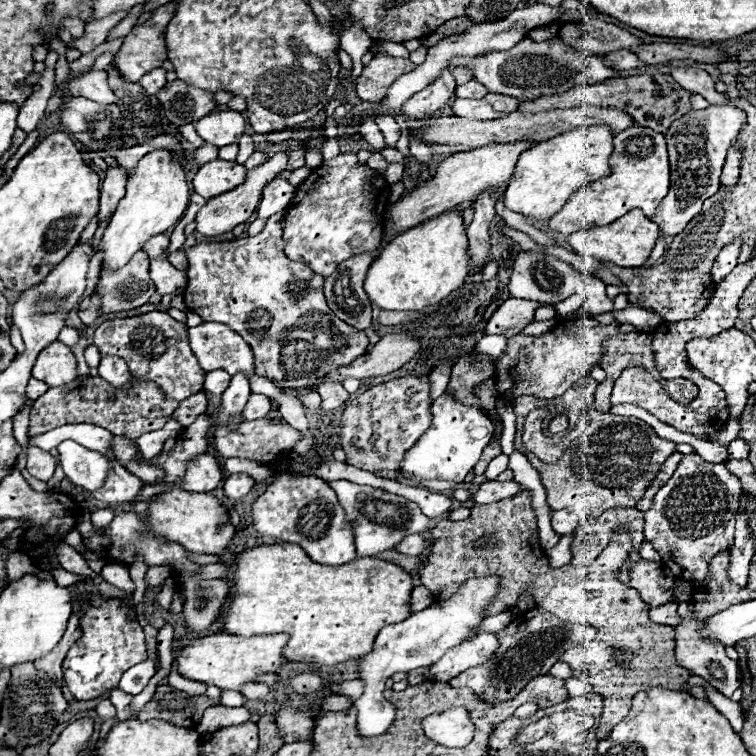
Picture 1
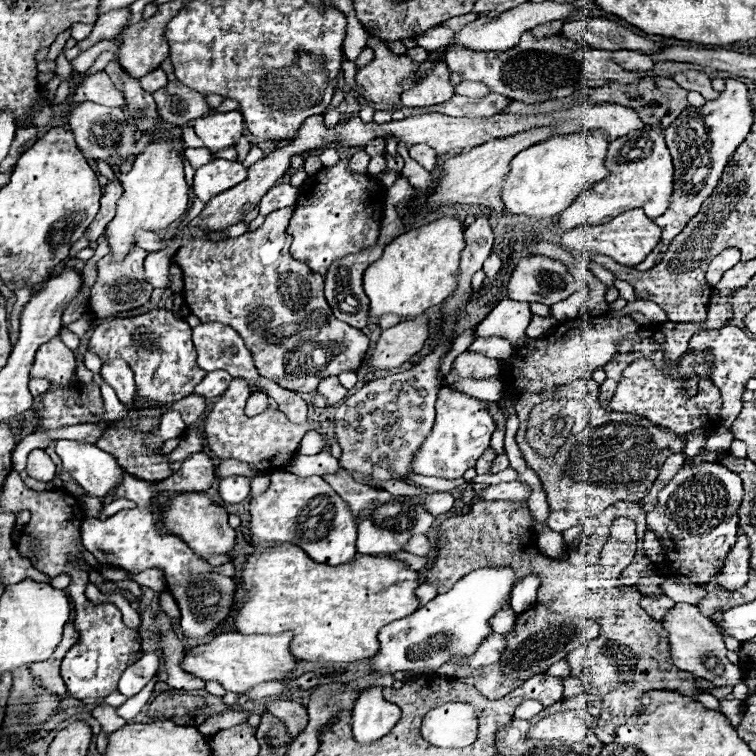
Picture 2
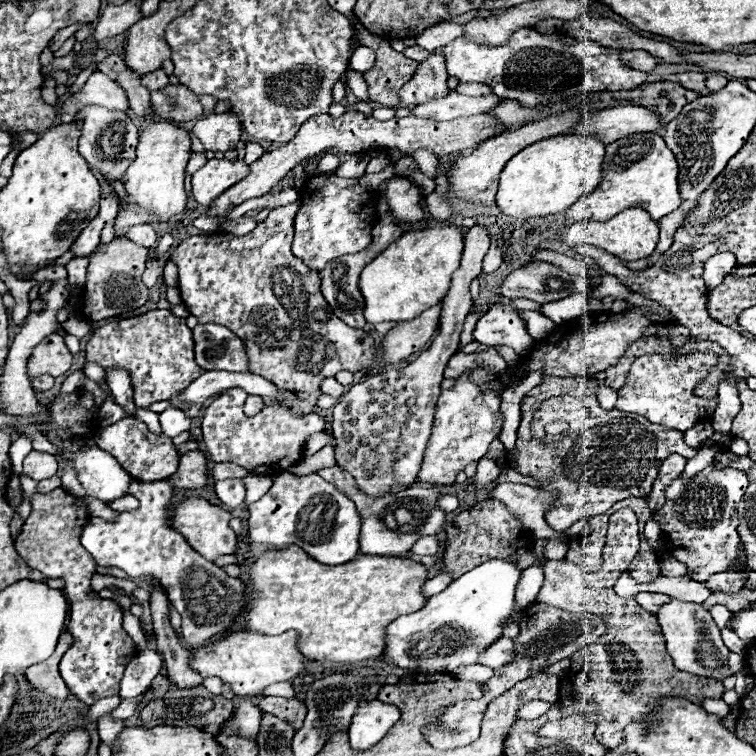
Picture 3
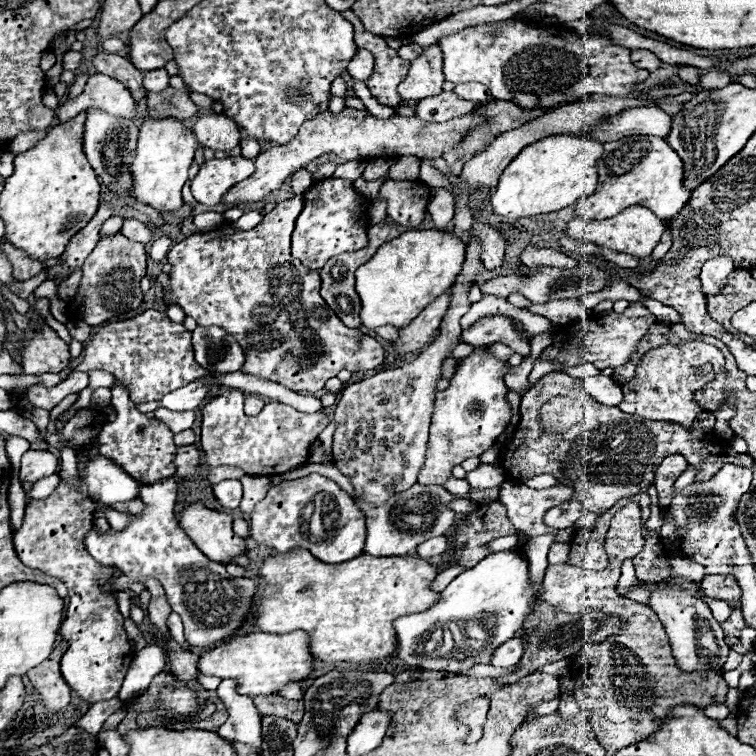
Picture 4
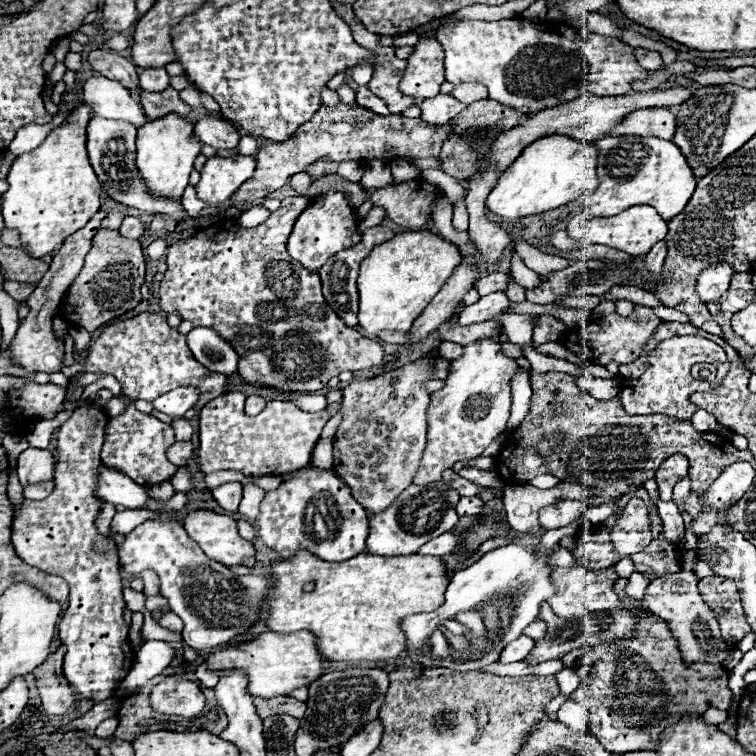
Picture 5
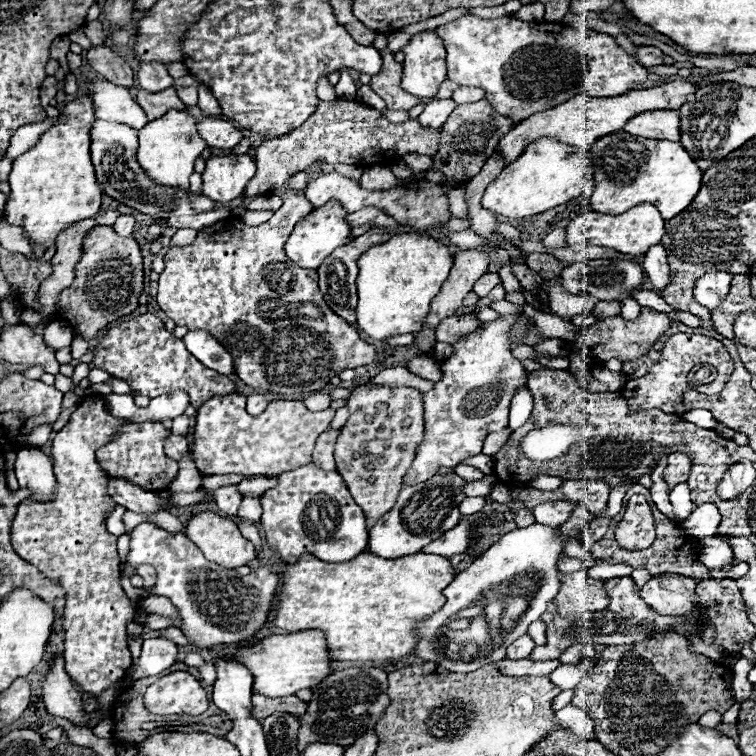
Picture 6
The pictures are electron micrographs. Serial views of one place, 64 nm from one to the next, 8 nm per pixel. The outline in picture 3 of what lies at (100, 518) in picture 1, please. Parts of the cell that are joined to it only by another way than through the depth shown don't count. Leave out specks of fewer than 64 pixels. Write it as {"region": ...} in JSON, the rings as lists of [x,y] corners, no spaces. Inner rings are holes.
{"region":[[[131,495],[124,496],[110,503],[110,508],[117,512],[125,512],[138,508],[139,502]]]}

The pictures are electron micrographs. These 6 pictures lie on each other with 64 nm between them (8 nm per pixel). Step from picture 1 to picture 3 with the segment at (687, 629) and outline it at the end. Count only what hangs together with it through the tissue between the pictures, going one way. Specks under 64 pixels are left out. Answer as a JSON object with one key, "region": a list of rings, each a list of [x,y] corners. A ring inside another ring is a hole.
{"region":[[[672,600],[670,604],[662,606],[658,612],[658,622],[666,636],[668,652],[674,658],[674,666],[678,670],[706,676],[712,680],[726,680],[734,672],[728,666],[728,648],[722,642],[720,630],[712,620],[710,612],[706,612],[700,604]]]}

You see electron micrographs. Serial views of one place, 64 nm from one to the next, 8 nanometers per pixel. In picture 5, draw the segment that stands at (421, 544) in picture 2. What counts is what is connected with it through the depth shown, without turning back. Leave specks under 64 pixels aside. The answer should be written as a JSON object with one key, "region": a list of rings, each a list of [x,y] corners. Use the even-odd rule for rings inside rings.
{"region":[[[446,532],[430,542],[426,542],[418,552],[426,554],[426,556],[444,556],[444,554],[452,554],[458,546],[460,534],[458,532]]]}

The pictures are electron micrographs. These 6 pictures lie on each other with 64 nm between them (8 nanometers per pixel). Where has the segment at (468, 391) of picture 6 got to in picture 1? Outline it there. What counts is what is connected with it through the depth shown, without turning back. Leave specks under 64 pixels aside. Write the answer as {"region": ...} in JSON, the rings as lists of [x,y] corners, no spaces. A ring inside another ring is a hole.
{"region":[[[442,394],[432,404],[432,422],[426,434],[418,438],[418,444],[406,452],[402,460],[402,474],[410,474],[418,480],[450,480],[450,482],[464,482],[466,474],[478,462],[484,446],[490,442],[494,434],[494,426],[490,418],[472,406],[464,406],[454,402],[452,396]]]}

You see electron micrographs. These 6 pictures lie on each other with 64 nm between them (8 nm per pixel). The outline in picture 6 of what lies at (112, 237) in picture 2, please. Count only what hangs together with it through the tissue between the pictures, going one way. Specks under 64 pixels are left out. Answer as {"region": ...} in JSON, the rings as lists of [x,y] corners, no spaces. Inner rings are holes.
{"region":[[[170,110],[158,120],[148,122],[146,128],[140,130],[138,164],[156,184],[188,190],[188,178],[194,172],[194,162],[204,152],[204,148],[206,142],[198,136],[196,120],[188,114],[188,110],[184,112]]]}

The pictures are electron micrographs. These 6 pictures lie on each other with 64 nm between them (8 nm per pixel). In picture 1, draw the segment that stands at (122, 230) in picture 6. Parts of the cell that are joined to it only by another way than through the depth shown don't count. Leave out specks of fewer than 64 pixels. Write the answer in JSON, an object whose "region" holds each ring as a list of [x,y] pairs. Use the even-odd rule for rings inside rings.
{"region":[[[158,234],[158,236],[154,236],[154,238],[150,238],[150,240],[146,242],[144,252],[148,252],[148,254],[150,254],[150,258],[160,258],[160,256],[168,250],[168,246],[170,246],[168,236]]]}

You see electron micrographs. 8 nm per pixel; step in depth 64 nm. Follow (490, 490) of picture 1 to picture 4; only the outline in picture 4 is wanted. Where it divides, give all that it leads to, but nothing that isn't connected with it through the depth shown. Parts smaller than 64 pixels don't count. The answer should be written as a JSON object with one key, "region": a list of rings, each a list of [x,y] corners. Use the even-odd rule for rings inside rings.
{"region":[[[504,482],[500,488],[498,500],[508,508],[512,524],[528,538],[554,534],[554,538],[560,543],[570,543],[574,529],[556,530],[547,527],[542,520],[546,514],[546,508],[554,508],[554,504],[560,504],[560,500],[568,500],[572,496],[572,488],[566,486],[552,486],[544,490],[528,488],[526,484],[518,482]]]}

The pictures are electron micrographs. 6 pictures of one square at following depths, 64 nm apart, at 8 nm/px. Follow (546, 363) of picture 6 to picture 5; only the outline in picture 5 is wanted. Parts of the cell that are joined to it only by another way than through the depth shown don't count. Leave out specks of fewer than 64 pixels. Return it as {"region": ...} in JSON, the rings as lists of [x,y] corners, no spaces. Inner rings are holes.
{"region":[[[522,344],[520,348],[522,348],[524,358],[532,364],[532,370],[530,370],[532,376],[534,376],[534,374],[544,374],[544,372],[566,372],[566,374],[570,374],[570,376],[574,376],[574,378],[592,374],[592,376],[598,376],[598,378],[614,378],[614,382],[620,384],[620,378],[618,378],[618,376],[612,376],[612,374],[606,372],[606,368],[602,368],[602,366],[596,366],[596,364],[590,364],[590,362],[586,362],[586,364],[582,364],[582,366],[576,366],[576,364],[566,362],[566,360],[560,360],[560,358],[544,356],[544,354],[536,352],[532,346],[526,346],[526,344]]]}

